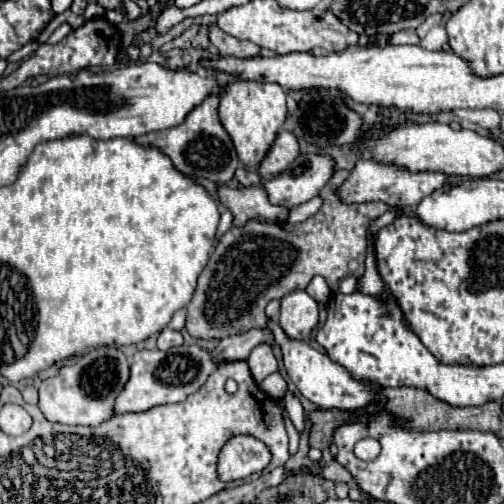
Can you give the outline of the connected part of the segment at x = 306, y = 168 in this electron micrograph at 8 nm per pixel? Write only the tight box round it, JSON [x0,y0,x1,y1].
[266,153,334,207]

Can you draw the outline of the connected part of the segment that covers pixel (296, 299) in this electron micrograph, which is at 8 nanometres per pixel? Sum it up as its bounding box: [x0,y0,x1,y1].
[278,291,318,341]

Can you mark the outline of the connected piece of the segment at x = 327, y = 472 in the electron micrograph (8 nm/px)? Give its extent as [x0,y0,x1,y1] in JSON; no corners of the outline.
[320,461,354,485]

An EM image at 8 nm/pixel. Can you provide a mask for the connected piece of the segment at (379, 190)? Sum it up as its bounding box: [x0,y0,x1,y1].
[340,159,450,209]

